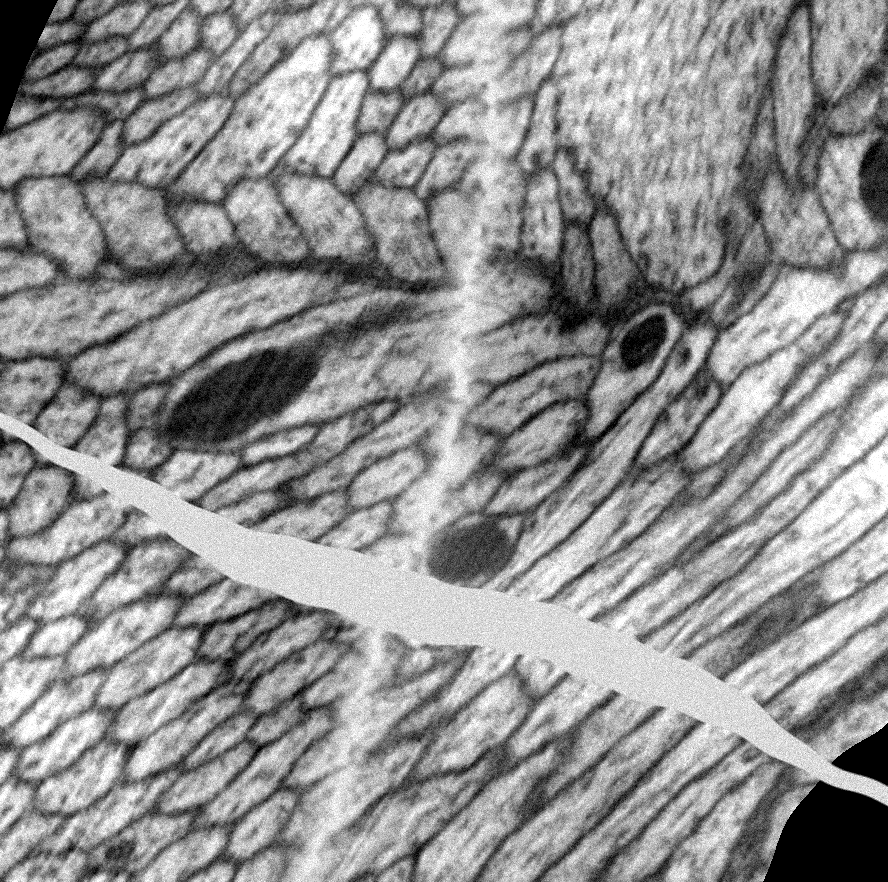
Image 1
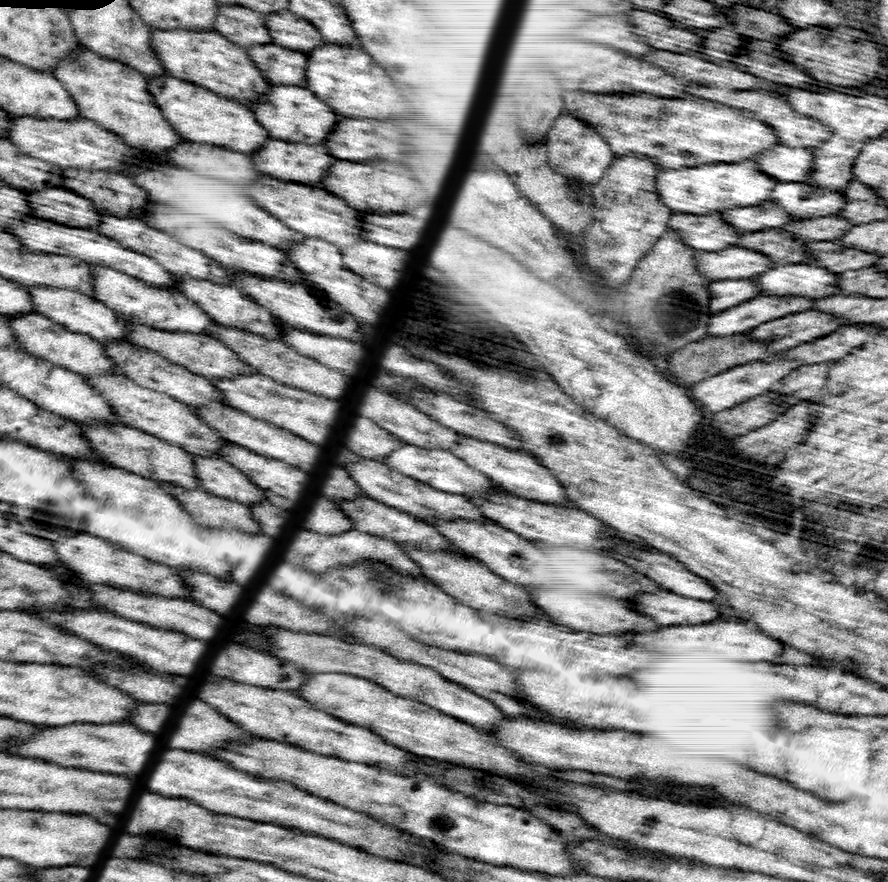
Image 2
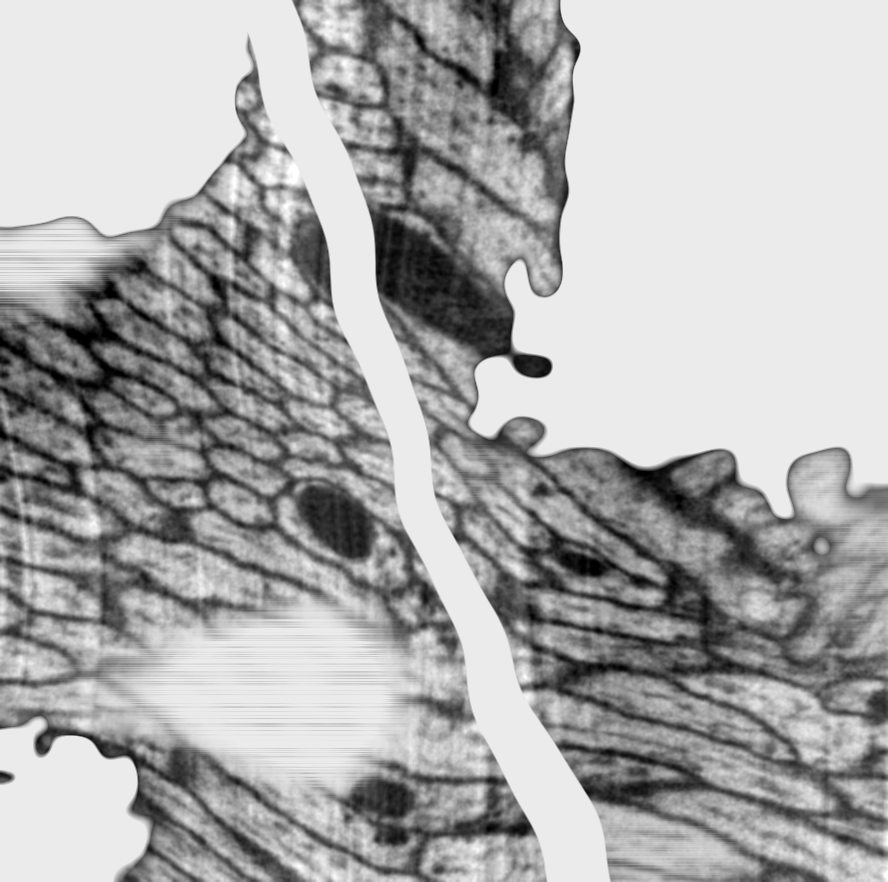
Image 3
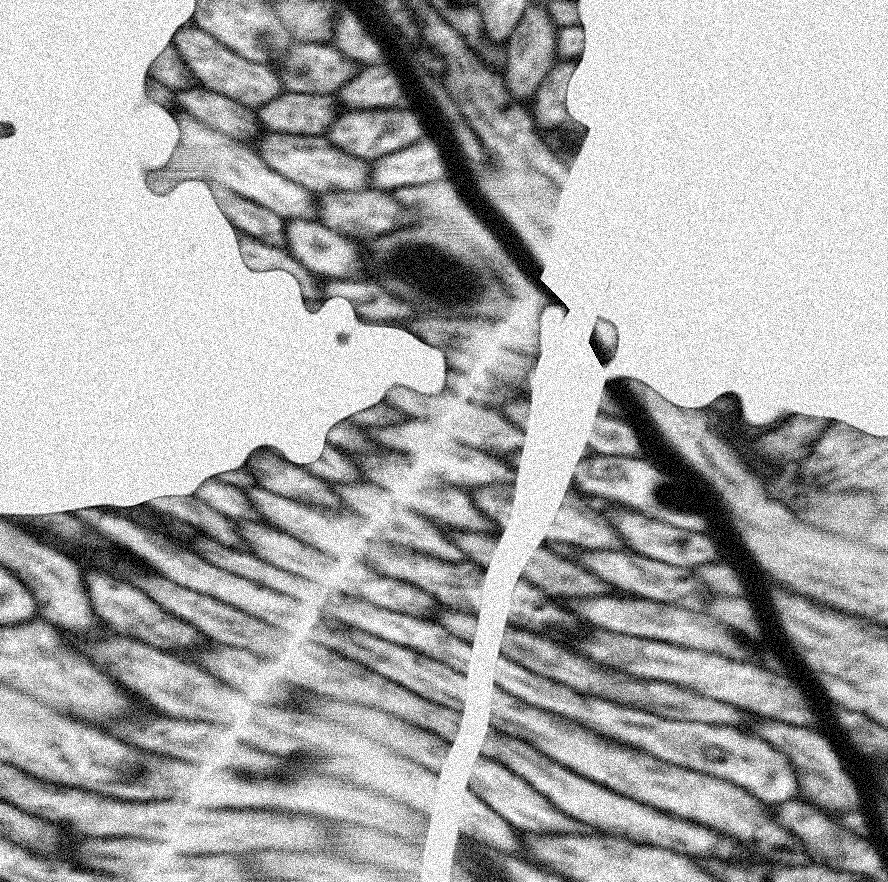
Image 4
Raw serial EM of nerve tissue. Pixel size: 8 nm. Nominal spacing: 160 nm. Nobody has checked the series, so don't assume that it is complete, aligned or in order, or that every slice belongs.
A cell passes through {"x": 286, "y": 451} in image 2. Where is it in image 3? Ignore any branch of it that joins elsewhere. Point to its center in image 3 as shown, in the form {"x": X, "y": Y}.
{"x": 129, "y": 325}

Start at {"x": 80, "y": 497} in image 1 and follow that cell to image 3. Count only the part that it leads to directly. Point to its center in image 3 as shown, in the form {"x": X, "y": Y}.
{"x": 274, "y": 167}

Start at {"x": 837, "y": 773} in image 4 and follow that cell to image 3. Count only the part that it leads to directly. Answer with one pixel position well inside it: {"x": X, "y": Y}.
{"x": 641, "y": 695}

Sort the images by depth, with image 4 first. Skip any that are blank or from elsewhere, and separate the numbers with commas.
4, 2, 3, 1

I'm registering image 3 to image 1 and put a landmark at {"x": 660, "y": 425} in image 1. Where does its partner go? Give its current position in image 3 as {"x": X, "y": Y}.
{"x": 520, "y": 613}

